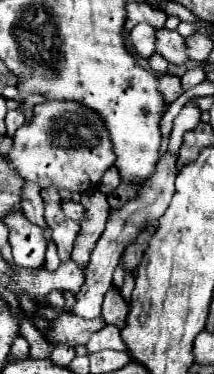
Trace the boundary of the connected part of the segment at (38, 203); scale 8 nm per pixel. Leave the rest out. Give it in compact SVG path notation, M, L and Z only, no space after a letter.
M25 180L25 186L23 186L23 192L21 192L21 210L23 214L37 226L45 228L45 236L49 238L51 236L51 230L47 228L45 220L43 220L43 198L39 194L41 186L35 186L33 182Z

